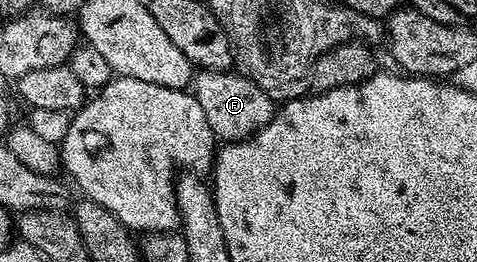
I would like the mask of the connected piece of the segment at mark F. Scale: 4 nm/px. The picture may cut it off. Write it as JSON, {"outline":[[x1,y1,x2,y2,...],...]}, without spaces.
{"outline":[[231,69,196,70,193,75,193,94,201,105,201,110,205,112,209,129,213,129,216,140,223,143,236,143,251,138,275,116,277,110,276,100,271,99,265,89]]}

